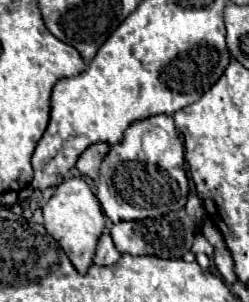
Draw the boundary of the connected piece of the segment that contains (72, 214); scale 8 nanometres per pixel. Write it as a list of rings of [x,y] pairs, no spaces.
[[[82,178],[64,180],[62,184],[56,186],[54,196],[48,202],[44,202],[42,214],[44,214],[44,228],[54,236],[54,240],[68,254],[74,268],[80,274],[84,274],[92,264],[98,238],[104,230],[104,214],[100,210],[96,196],[92,194],[90,186]]]

